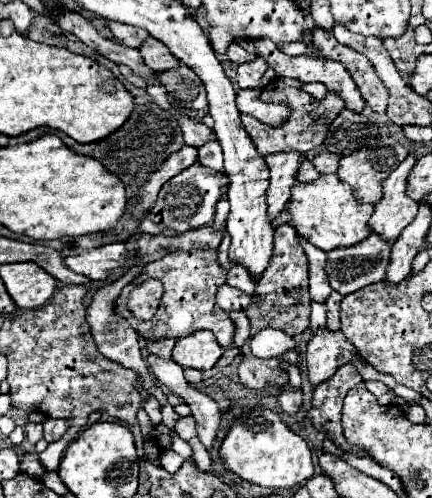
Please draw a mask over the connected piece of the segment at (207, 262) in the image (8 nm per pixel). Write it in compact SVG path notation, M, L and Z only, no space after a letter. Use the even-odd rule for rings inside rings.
M190 250L190 252L170 252L164 258L144 266L138 280L126 284L116 300L116 314L126 318L130 326L134 326L136 334L144 340L158 340L158 338L184 338L198 330L212 330L220 342L220 346L232 348L232 336L234 336L234 324L228 318L228 314L216 304L216 290L226 282L226 270L218 266L216 262L216 250ZM148 278L158 278L164 284L164 296L160 302L158 312L148 322L138 322L130 310L126 308L126 298L134 286Z

